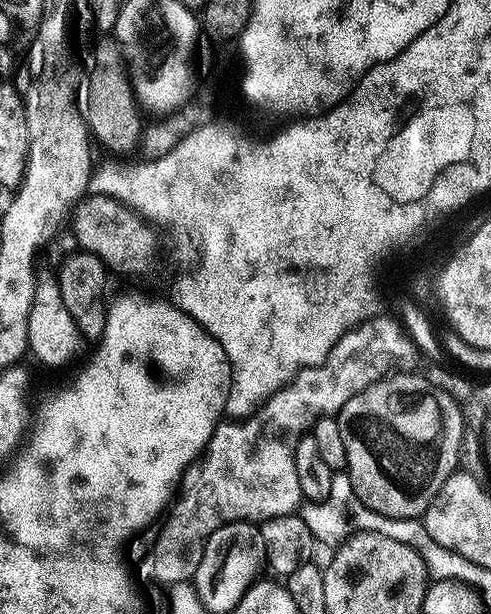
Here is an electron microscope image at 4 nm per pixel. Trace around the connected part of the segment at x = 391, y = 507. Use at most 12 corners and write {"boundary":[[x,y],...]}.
{"boundary":[[396,373],[337,413],[345,474],[422,517],[460,466],[463,409]]}

